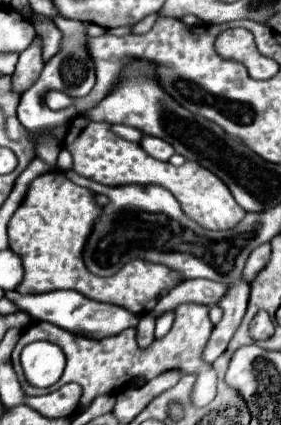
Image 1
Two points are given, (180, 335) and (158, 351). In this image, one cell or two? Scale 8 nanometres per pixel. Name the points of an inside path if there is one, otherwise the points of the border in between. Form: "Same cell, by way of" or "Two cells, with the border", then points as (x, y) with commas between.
Same cell, by way of (170, 345)

